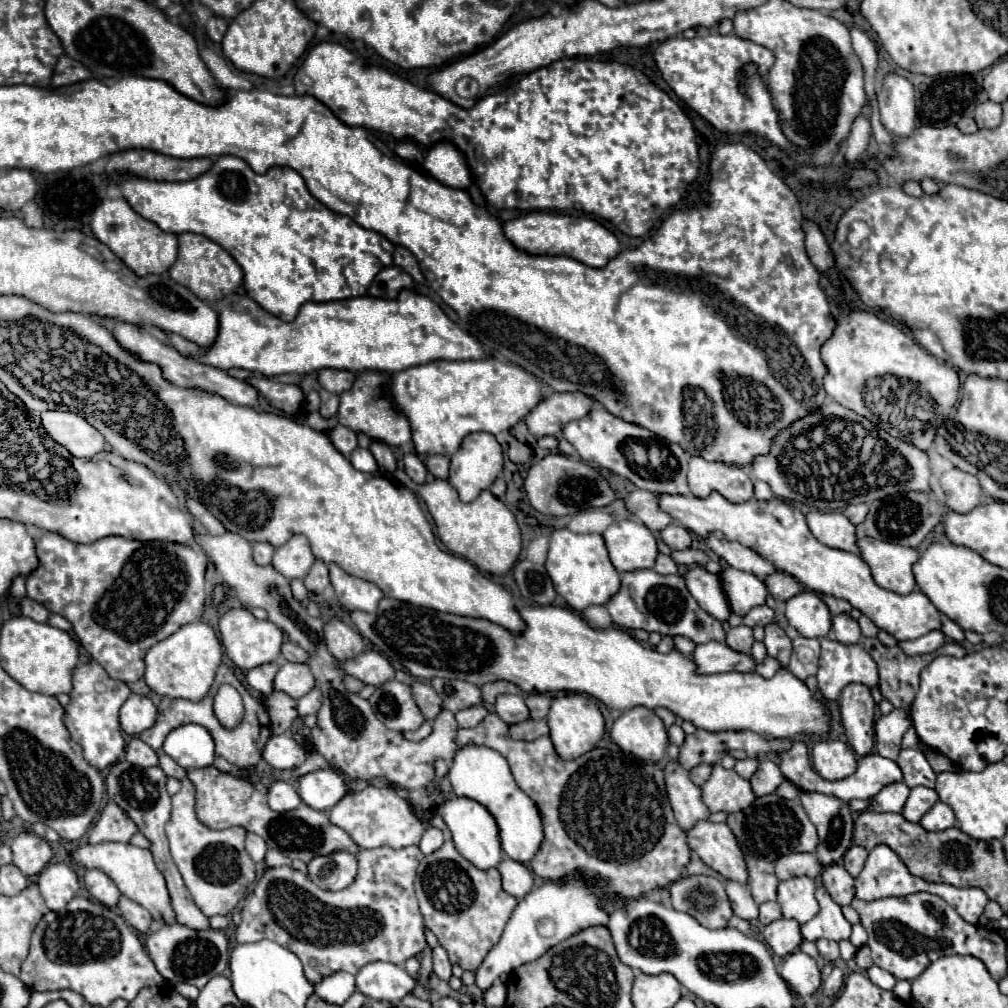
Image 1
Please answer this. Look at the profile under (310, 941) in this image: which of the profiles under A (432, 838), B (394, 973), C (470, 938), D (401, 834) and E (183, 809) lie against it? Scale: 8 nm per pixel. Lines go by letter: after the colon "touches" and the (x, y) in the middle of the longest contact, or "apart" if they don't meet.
A: touches (420, 850)
B: touches (377, 961)
C: touches (415, 893)
D: touches (389, 846)
E: touches (248, 891)

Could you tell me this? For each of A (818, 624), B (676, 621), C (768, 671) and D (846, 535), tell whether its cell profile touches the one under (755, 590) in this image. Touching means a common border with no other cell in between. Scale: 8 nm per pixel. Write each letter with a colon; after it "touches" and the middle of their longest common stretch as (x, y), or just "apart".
A: apart
B: apart
C: apart
D: apart

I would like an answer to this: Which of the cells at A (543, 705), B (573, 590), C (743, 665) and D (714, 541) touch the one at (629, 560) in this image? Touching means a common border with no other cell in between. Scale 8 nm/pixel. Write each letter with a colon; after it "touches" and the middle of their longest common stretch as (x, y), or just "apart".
A: apart
B: touches (608, 555)
C: apart
D: apart

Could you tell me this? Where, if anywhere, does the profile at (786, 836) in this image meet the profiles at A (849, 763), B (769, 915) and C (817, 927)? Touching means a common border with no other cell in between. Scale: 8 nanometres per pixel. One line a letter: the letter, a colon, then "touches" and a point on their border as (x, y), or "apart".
A: apart
B: touches (767, 901)
C: apart

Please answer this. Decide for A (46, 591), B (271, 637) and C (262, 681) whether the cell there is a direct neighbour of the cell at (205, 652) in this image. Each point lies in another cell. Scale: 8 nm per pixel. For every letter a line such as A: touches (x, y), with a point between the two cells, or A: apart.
A: touches (160, 641)
B: touches (221, 645)
C: apart

